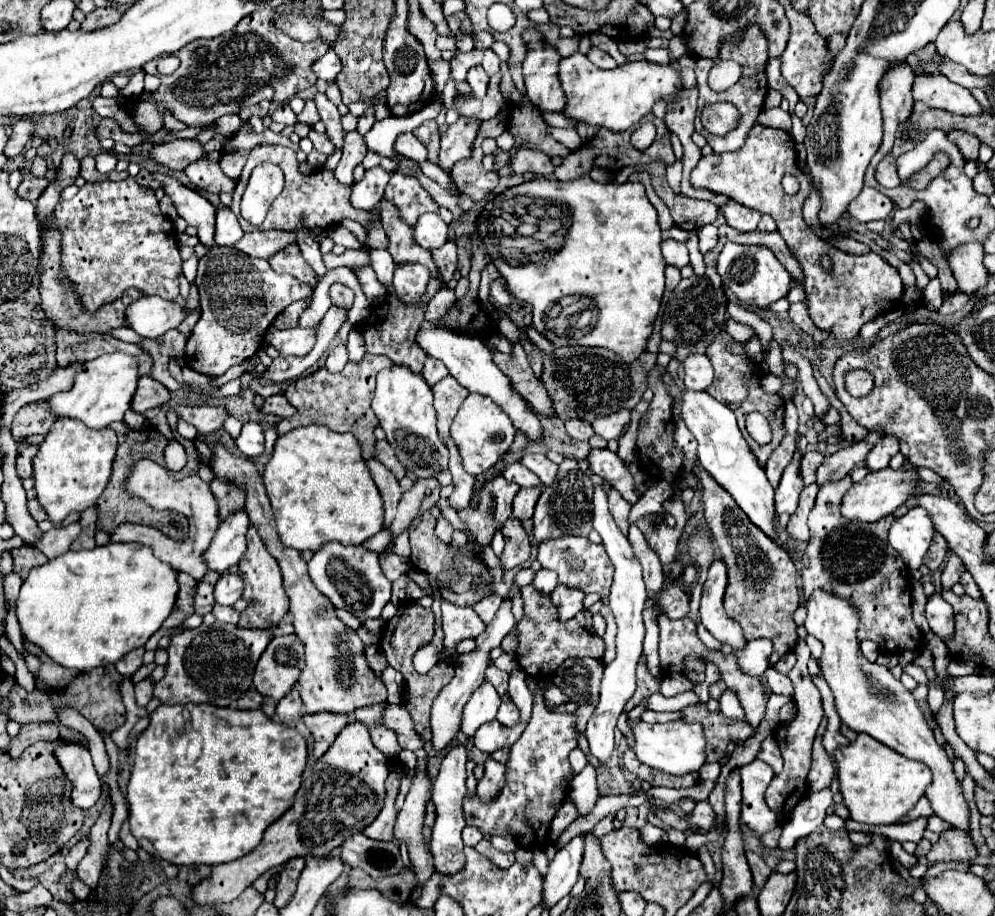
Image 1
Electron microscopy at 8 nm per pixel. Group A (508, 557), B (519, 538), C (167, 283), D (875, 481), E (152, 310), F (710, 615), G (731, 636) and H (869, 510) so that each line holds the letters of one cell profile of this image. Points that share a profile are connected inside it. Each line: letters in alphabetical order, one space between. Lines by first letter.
A B
C
D H
E
F G

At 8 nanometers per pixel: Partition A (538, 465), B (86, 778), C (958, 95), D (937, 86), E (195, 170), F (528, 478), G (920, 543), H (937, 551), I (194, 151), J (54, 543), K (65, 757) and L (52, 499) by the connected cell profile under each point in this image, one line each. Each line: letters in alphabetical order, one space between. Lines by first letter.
A
B K
C D
E
F
G
H
I
J
L

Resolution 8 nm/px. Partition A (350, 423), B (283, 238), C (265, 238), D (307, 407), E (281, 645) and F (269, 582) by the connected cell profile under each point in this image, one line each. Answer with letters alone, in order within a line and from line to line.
A D
B C
E
F

